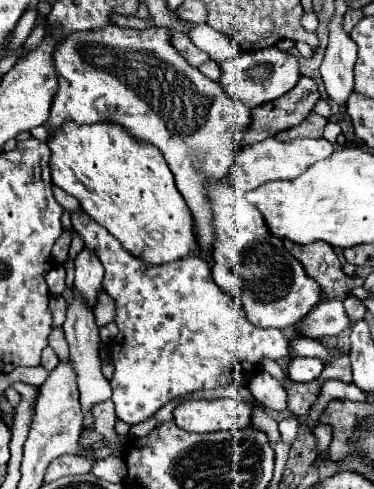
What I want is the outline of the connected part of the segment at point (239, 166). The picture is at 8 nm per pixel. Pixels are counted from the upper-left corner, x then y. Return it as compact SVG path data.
M275 137L241 148L231 166L231 180L241 192L251 192L261 184L271 180L291 180L303 174L311 164L329 158L335 152L337 144L325 138L298 138L292 141L280 141Z

